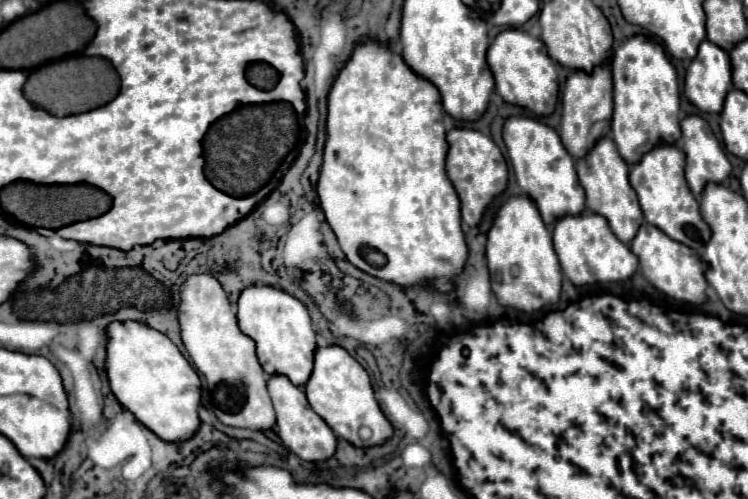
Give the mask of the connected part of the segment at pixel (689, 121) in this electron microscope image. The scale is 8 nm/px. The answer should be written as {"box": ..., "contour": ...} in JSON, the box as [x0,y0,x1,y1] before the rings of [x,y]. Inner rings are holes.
{"box":[680,114,732,198],"contour":[[[692,114],[686,116],[680,126],[680,148],[686,154],[686,180],[694,196],[700,198],[702,186],[706,182],[724,182],[732,166],[704,118]]]}

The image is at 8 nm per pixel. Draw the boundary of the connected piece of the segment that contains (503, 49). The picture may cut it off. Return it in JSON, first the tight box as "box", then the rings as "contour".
{"box":[488,28,558,116],"contour":[[[518,28],[502,30],[488,48],[488,66],[496,80],[496,92],[506,102],[524,106],[536,116],[548,116],[554,112],[558,100],[558,74],[554,60],[548,56],[540,38]]]}

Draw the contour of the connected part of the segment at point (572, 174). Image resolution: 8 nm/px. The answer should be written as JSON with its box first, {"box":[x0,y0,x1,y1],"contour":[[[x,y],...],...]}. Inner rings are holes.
{"box":[502,116,584,226],"contour":[[[510,116],[502,126],[502,138],[522,192],[534,200],[548,226],[554,224],[554,218],[562,218],[562,214],[584,212],[584,190],[578,182],[574,162],[554,128],[532,116]]]}

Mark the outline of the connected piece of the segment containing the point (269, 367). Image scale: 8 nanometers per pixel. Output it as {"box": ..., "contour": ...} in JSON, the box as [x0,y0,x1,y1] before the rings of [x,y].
{"box":[238,286,316,386],"contour":[[[248,286],[238,298],[238,326],[256,342],[256,356],[264,372],[284,374],[296,386],[306,384],[312,374],[316,336],[300,300],[274,286]]]}

